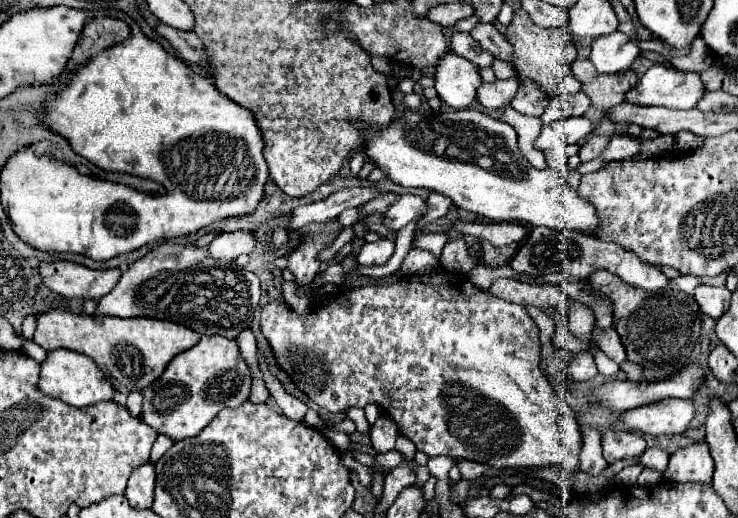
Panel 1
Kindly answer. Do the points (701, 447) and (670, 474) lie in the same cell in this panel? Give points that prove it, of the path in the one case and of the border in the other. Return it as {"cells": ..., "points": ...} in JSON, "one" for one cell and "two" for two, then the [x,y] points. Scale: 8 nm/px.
{"cells":"one","points":[[693,456],[678,463]]}

